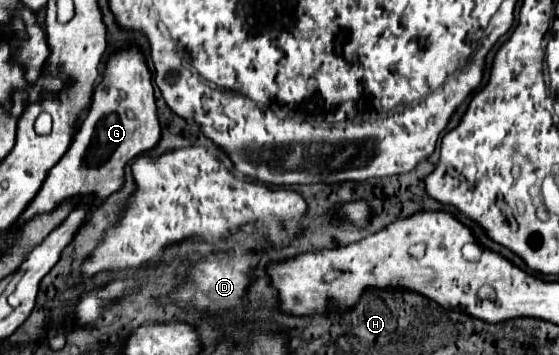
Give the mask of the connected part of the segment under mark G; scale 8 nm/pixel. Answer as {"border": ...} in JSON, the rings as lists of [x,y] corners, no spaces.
{"border":[[[126,45],[116,51],[106,61],[106,69],[102,81],[94,87],[92,105],[80,125],[78,135],[72,139],[70,149],[64,157],[50,169],[48,177],[44,179],[42,189],[26,207],[26,211],[16,221],[30,219],[36,213],[48,213],[58,203],[74,195],[96,195],[96,203],[92,209],[102,203],[110,193],[122,187],[124,165],[138,153],[152,149],[160,139],[160,123],[154,105],[154,91],[152,91],[152,75],[146,65],[144,53],[138,45]]]}

